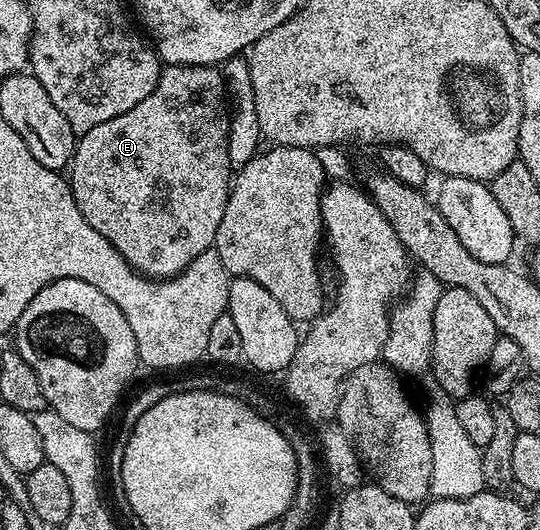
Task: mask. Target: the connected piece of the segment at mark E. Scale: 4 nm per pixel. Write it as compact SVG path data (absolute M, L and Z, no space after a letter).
M165 66L150 97L142 97L142 101L138 101L134 109L126 109L126 113L110 117L110 121L102 121L102 125L94 125L94 129L79 136L70 164L72 200L76 202L84 220L139 274L150 279L170 279L179 271L184 271L194 257L198 257L215 244L218 225L222 225L222 213L226 213L230 186L230 168L226 157L229 118L230 111L226 106L226 80L219 66Z

